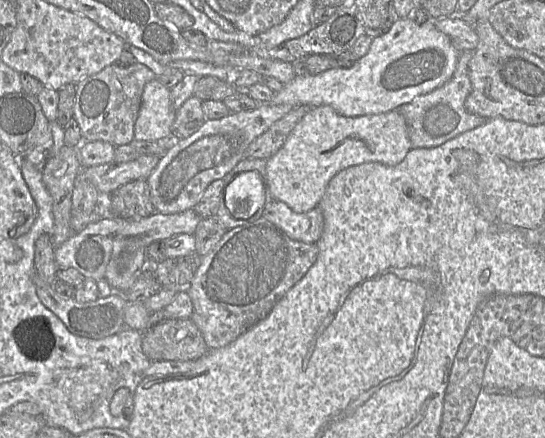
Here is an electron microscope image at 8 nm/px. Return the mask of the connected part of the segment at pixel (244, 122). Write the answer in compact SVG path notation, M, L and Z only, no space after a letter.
M259 104L252 111L206 120L191 136L171 143L146 179L155 211L175 214L193 209L210 183L231 172L244 159L248 146L293 108L288 104Z

